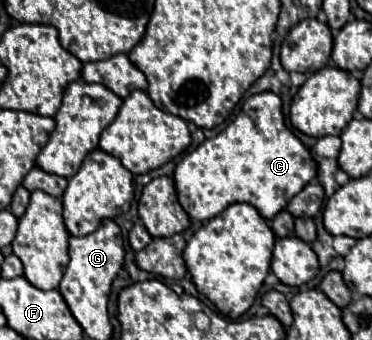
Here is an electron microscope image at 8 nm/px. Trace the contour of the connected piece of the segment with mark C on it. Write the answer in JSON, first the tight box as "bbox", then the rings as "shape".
{"bbox":[174,92,318,222],"shape":[[[260,92],[246,98],[246,102],[240,108],[240,114],[224,132],[220,132],[216,138],[202,142],[194,152],[186,154],[178,162],[174,172],[174,182],[182,208],[194,220],[200,222],[210,220],[236,202],[248,202],[258,208],[260,216],[272,220],[278,212],[282,212],[288,206],[288,200],[292,196],[296,196],[310,180],[316,178],[316,172],[318,172],[318,164],[312,158],[310,150],[284,124],[280,96],[276,96],[274,92]]]}

